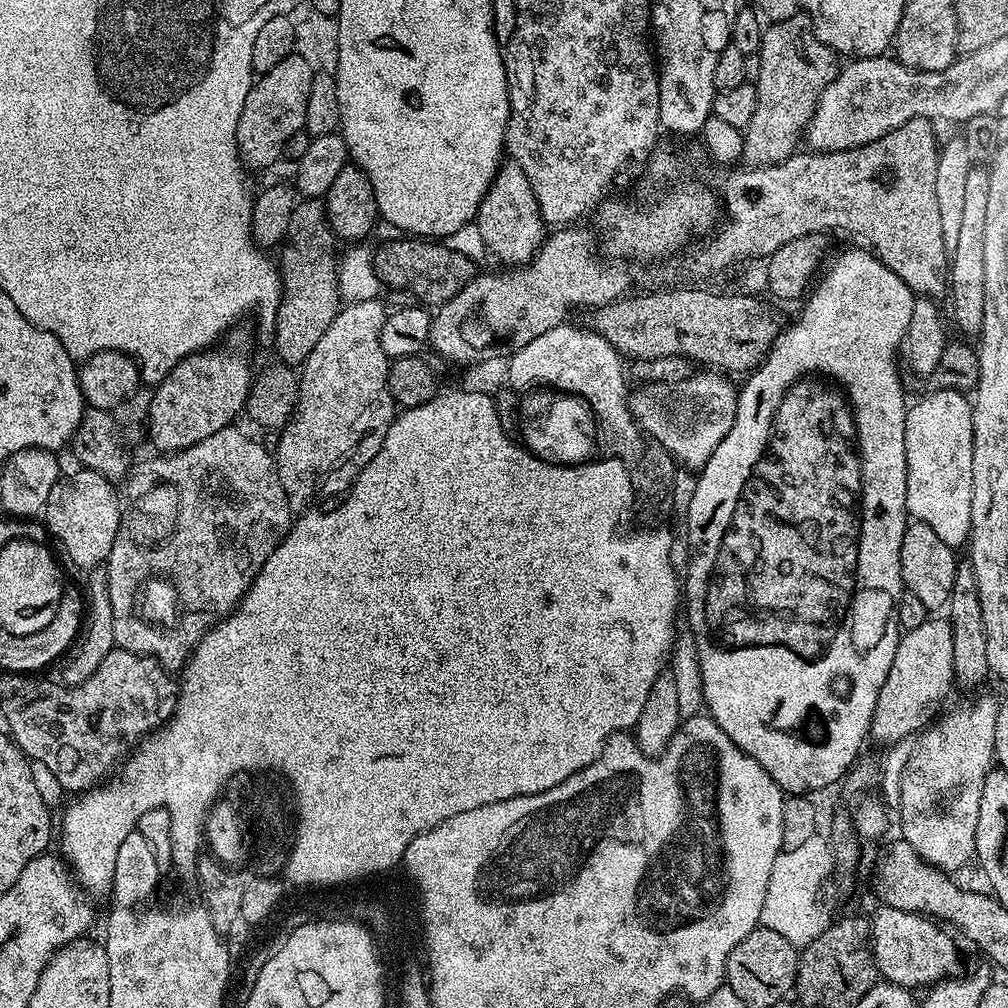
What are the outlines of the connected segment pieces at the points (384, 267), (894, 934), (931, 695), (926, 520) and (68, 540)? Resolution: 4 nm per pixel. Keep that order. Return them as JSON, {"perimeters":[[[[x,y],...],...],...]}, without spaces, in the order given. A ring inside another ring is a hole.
{"perimeters":[[[[400,238],[388,240],[372,253],[372,265],[376,277],[385,289],[397,288],[400,292],[409,292],[413,301],[424,306],[439,306],[458,294],[468,281],[478,275],[478,264],[467,260],[462,254],[453,252],[444,242],[433,242],[428,238]]],[[[877,907],[876,913],[871,913],[872,921],[872,953],[876,959],[876,971],[887,983],[897,984],[909,990],[916,990],[919,984],[931,986],[941,980],[955,978],[961,975],[960,952],[956,944],[943,932],[939,923],[933,922],[928,916],[918,912],[907,912],[887,907]]],[[[929,618],[922,622],[922,626],[904,632],[896,643],[890,674],[886,674],[882,690],[878,690],[871,739],[876,739],[883,746],[891,746],[923,732],[945,707],[944,699],[951,694],[952,688],[954,689],[952,625],[944,618]]],[[[940,388],[933,396],[909,407],[904,431],[908,514],[913,521],[930,526],[930,530],[953,550],[963,549],[972,535],[973,442],[972,405],[963,391]]],[[[75,470],[61,475],[46,498],[42,523],[48,535],[64,547],[64,552],[83,570],[99,568],[114,550],[114,538],[118,538],[120,505],[122,496],[114,489],[113,481],[102,478],[102,474],[87,470]]]]}

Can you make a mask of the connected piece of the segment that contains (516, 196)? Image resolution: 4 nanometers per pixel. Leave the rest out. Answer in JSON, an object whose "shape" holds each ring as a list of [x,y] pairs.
{"shape":[[[505,159],[496,172],[487,194],[479,204],[475,224],[481,231],[483,244],[491,257],[496,256],[506,266],[519,266],[531,260],[544,243],[546,225],[538,210],[534,190],[526,179],[526,174],[512,159]]]}

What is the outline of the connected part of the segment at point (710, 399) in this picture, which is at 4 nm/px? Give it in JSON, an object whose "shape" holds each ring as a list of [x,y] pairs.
{"shape":[[[698,371],[702,372],[696,372],[685,380],[676,380],[673,384],[648,384],[637,392],[635,389],[628,397],[632,417],[641,430],[651,440],[657,440],[673,460],[688,470],[703,468],[736,420],[737,385],[732,385],[728,381],[731,379],[719,371]]]}

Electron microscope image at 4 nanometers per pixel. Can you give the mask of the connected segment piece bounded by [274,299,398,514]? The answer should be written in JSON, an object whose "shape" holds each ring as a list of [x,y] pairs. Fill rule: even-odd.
{"shape":[[[379,299],[354,300],[345,303],[340,313],[330,322],[326,334],[318,338],[318,346],[310,350],[308,359],[299,373],[300,393],[296,399],[296,409],[285,428],[279,429],[274,447],[274,459],[278,478],[282,482],[282,490],[290,502],[293,513],[300,514],[309,507],[312,495],[316,492],[316,483],[347,452],[352,452],[360,444],[363,436],[371,432],[379,433],[387,429],[397,415],[397,405],[392,403],[390,386],[388,385],[389,356],[382,350],[380,331],[386,315],[386,308],[380,305]]]}

